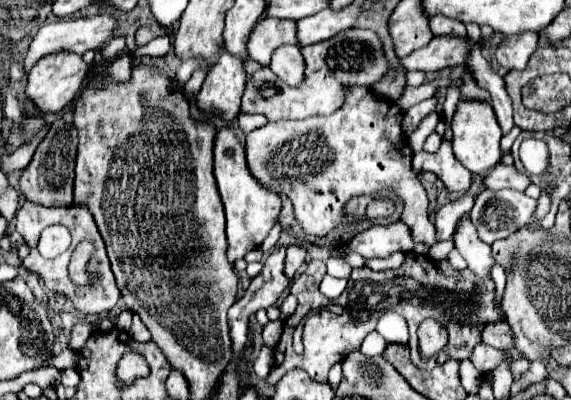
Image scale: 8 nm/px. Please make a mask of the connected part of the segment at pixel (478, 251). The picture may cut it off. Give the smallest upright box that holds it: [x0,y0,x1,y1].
[452,217,494,275]

